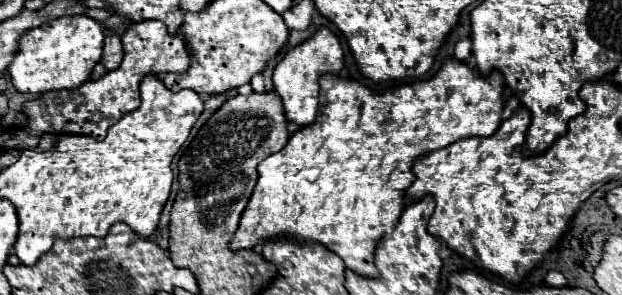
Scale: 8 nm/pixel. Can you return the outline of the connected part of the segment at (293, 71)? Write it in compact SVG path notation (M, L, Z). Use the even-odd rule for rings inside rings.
M322 27L312 39L300 43L292 51L286 53L286 57L276 65L274 69L274 91L280 95L284 103L284 115L288 121L296 123L298 127L312 125L316 121L318 113L318 91L320 83L318 79L322 75L338 75L340 69L344 67L342 61L342 49L336 39L326 27Z

